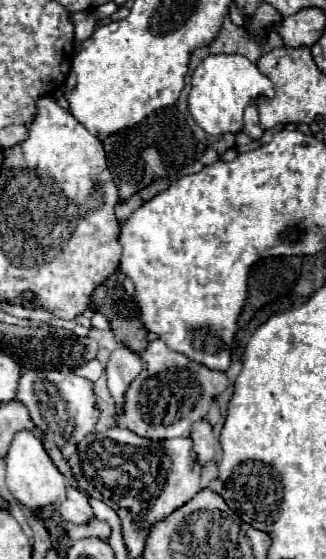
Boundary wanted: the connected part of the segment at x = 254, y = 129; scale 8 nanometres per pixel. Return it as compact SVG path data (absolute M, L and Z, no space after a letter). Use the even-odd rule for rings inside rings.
M249 104L249 106L245 108L243 120L245 120L243 132L249 134L253 140L259 140L261 134L263 134L263 128L259 126L259 116L257 116L257 106L255 106L255 104Z

